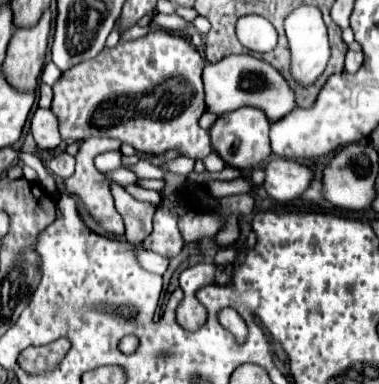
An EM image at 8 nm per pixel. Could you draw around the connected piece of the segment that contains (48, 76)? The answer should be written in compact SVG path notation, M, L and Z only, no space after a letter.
M49 62L47 66L45 66L45 70L43 70L43 74L41 74L41 80L45 82L45 84L49 84L49 86L53 86L57 80L59 80L59 76L61 76L61 72L59 72L59 68L53 64L53 62Z

